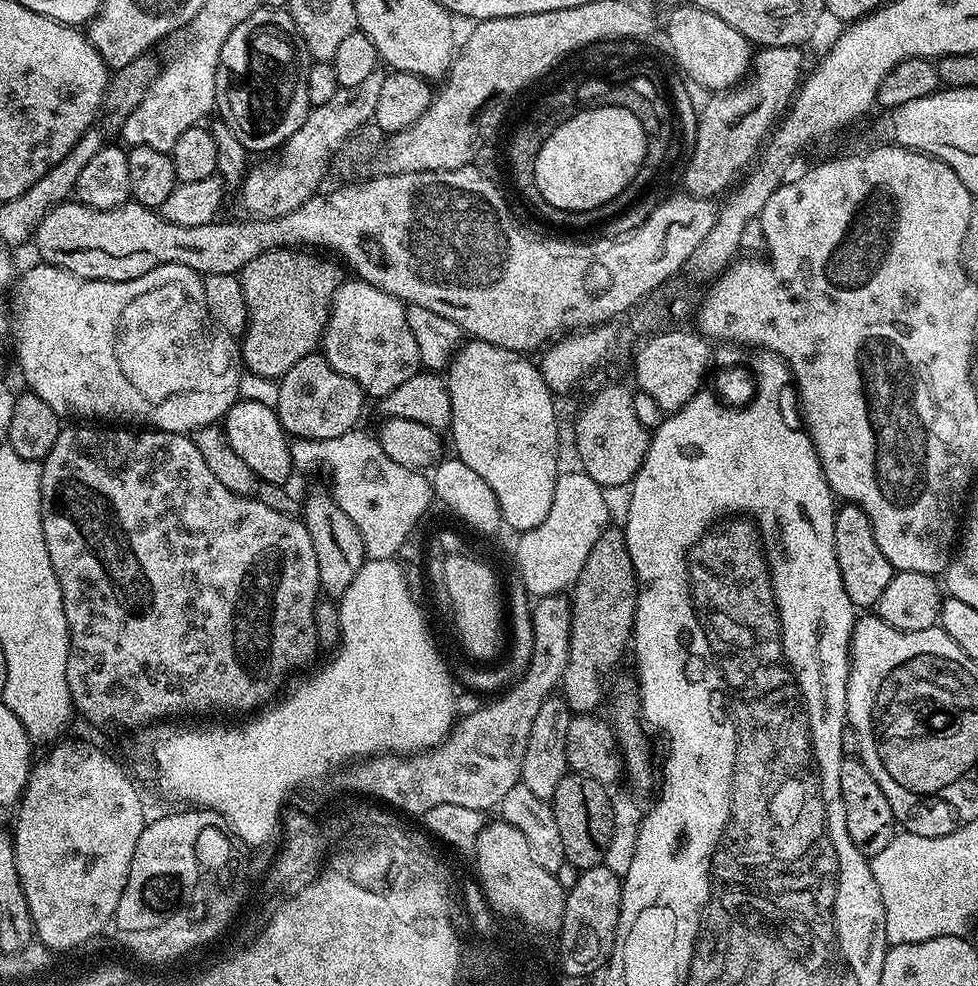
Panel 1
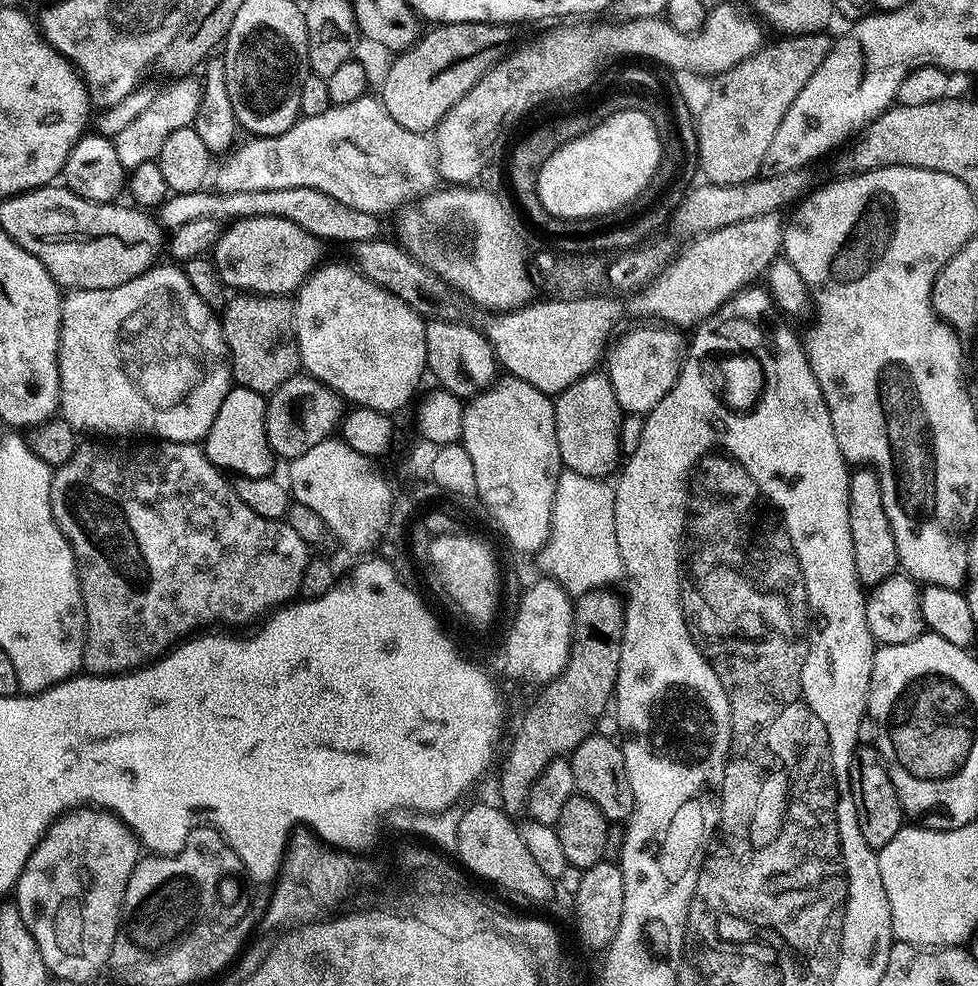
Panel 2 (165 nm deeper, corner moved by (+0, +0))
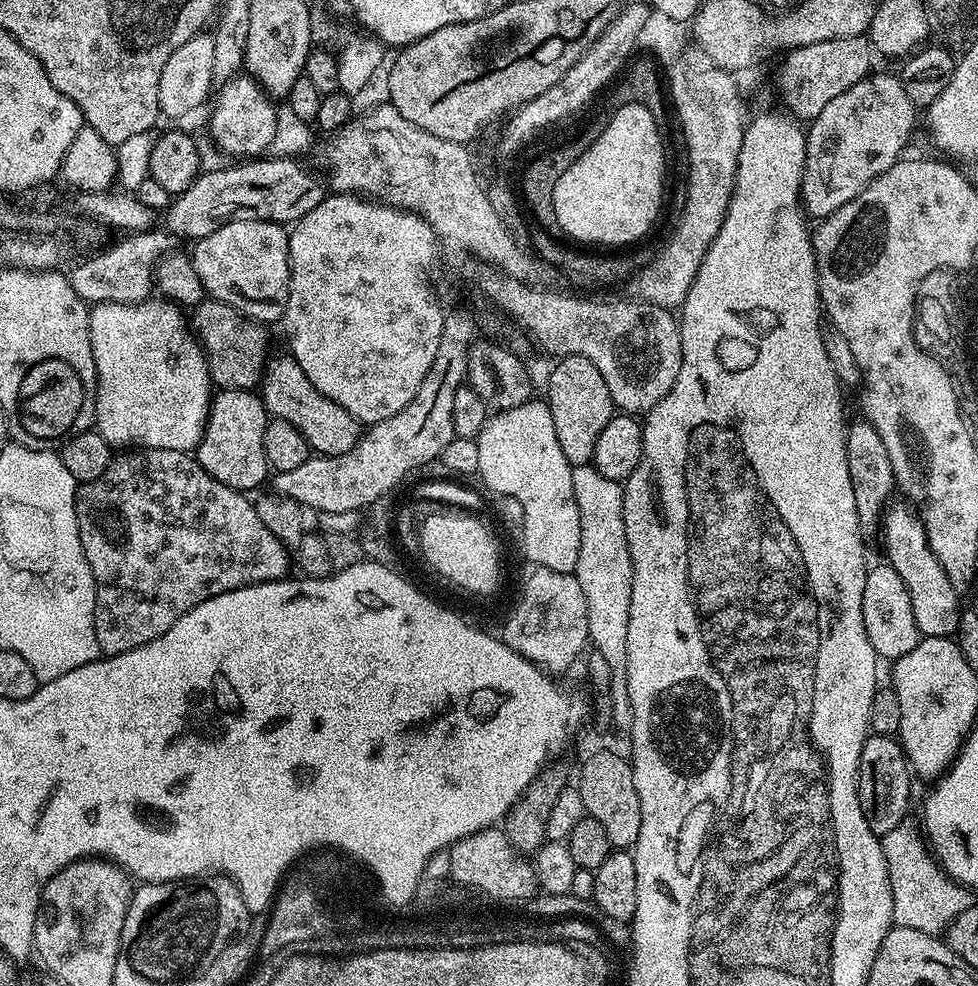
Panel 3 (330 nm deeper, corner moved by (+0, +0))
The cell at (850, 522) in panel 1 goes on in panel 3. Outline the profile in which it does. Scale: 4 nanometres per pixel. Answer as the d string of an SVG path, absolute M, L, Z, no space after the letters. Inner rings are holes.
M863 418L847 425L848 441L846 442L846 466L850 466L850 482L854 486L854 507L858 509L858 526L866 538L879 533L886 509L889 507L888 498L897 491L894 478L894 466L890 466L890 454L886 454L886 445L882 442L878 430Z

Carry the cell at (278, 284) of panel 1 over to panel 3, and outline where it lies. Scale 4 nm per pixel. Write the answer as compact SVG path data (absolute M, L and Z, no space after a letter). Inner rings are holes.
M205 298L195 305L190 324L194 329L207 357L212 373L212 383L217 389L247 388L259 385L266 361L269 359L268 332L263 323L250 316L241 316L237 308L223 304L221 300Z

